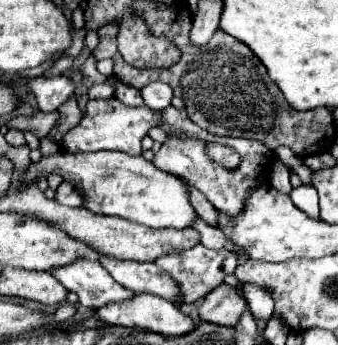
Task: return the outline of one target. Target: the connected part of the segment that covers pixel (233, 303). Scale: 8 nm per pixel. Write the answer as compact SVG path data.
M223 283L205 297L199 307L199 317L201 321L213 325L233 327L235 321L239 321L239 313L243 313L243 305L245 301L243 297L239 297L239 293L235 293L235 287Z

